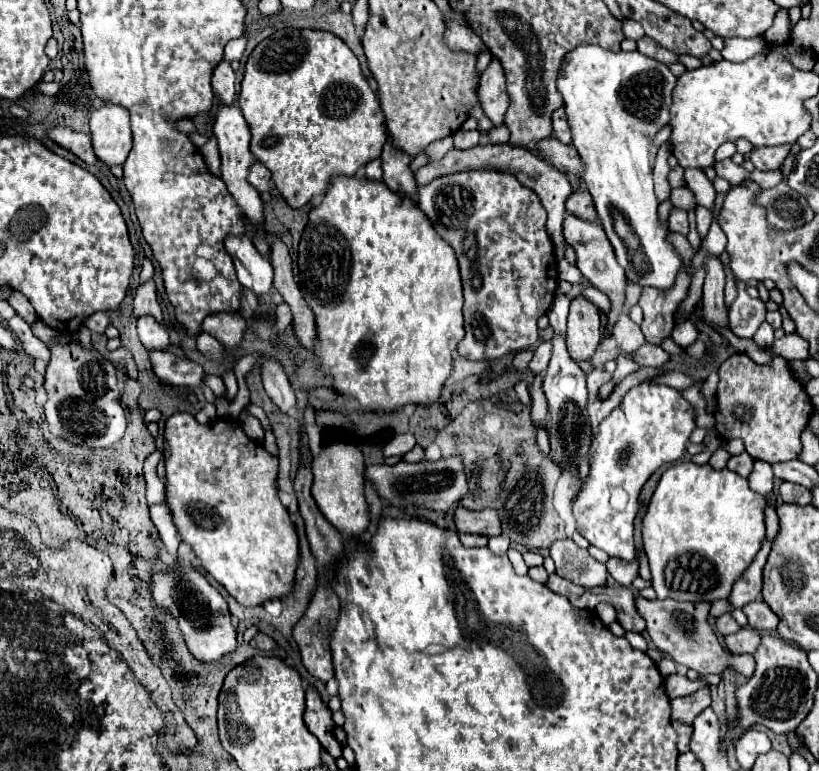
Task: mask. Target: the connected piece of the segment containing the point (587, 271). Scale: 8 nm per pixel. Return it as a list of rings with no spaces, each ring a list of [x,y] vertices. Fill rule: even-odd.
[[[568,214],[566,220],[564,220],[562,230],[564,230],[566,242],[572,244],[572,248],[576,250],[576,258],[578,258],[578,260],[576,260],[576,266],[578,266],[578,270],[584,274],[584,278],[586,278],[592,286],[596,286],[600,292],[604,292],[604,294],[610,298],[612,308],[610,308],[610,314],[608,314],[608,324],[606,324],[604,336],[606,336],[606,338],[612,338],[612,330],[614,330],[614,326],[616,326],[616,322],[618,322],[618,316],[620,316],[620,312],[622,312],[624,298],[626,298],[624,290],[626,290],[628,280],[626,280],[626,274],[624,274],[624,268],[618,264],[616,254],[614,254],[614,250],[612,250],[612,244],[608,242],[608,238],[606,238],[604,228],[600,226],[600,222],[584,222],[584,220],[572,218],[572,216]]]

